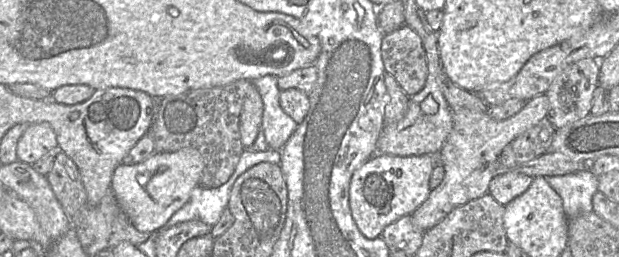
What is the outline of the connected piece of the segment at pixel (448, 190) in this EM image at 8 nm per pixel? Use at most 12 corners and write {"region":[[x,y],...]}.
{"region":[[546,94],[503,121],[452,109],[439,186],[411,214],[425,232],[488,193],[504,147],[549,117]]}

